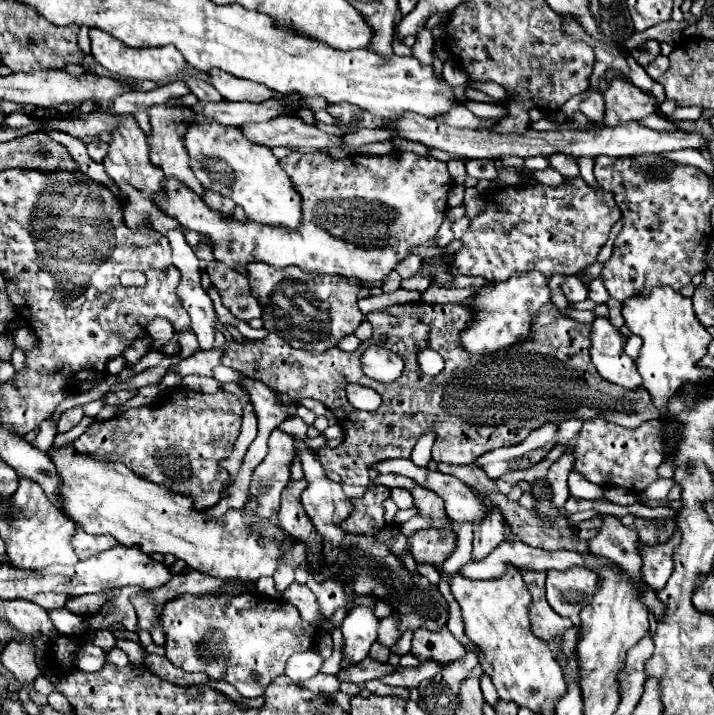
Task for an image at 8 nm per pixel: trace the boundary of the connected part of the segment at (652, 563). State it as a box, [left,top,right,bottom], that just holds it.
[640,533,680,589]

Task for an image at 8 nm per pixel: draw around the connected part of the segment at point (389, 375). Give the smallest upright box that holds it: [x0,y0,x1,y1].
[362,345,404,383]

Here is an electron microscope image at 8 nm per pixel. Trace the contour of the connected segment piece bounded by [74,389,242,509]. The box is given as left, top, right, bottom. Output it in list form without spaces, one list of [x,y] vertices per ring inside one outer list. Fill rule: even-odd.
[[[178,389],[160,405],[136,407],[112,419],[94,421],[74,441],[74,447],[80,453],[94,457],[98,455],[112,461],[120,459],[140,477],[166,485],[176,493],[192,495],[200,509],[208,509],[220,501],[222,491],[230,485],[230,473],[220,465],[220,461],[230,457],[234,441],[240,435],[240,423],[242,405],[236,395],[226,391],[206,395],[190,389]],[[166,471],[192,471],[192,477],[174,479],[166,475]]]

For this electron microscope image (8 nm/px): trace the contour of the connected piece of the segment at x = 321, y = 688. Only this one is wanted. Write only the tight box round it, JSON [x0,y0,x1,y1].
[299,673,340,695]

